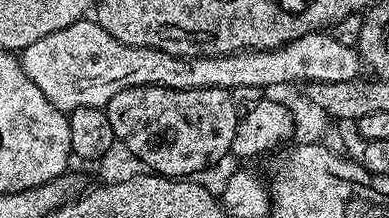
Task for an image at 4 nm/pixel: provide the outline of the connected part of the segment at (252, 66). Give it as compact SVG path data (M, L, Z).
M94 18L78 20L73 26L65 26L65 30L53 30L53 34L37 38L33 46L21 49L21 63L33 86L37 86L53 106L68 114L78 108L106 109L113 94L121 94L121 90L133 86L161 86L173 90L257 86L267 90L270 84L349 82L360 75L361 69L358 51L350 44L337 42L330 31L305 34L305 38L297 38L280 48L260 52L174 56L161 50L117 42L117 38Z

